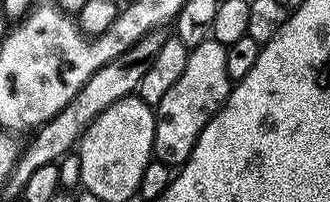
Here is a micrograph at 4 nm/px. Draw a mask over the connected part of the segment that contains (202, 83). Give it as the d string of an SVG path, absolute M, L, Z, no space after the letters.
M214 40L198 43L198 47L188 50L186 68L182 76L174 82L174 87L166 91L162 103L154 107L156 130L152 155L155 160L173 167L179 167L190 159L200 132L210 123L210 119L228 102L233 82L226 71L226 51L228 47Z

